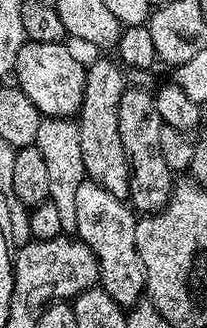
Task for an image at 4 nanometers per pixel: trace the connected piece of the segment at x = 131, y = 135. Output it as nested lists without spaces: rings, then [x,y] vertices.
[[[127,87],[123,99],[119,99],[119,139],[123,142],[123,151],[129,156],[129,196],[128,204],[138,214],[152,215],[160,213],[169,202],[173,192],[175,174],[163,163],[159,151],[159,131],[161,116],[155,108],[155,96],[145,89]]]

